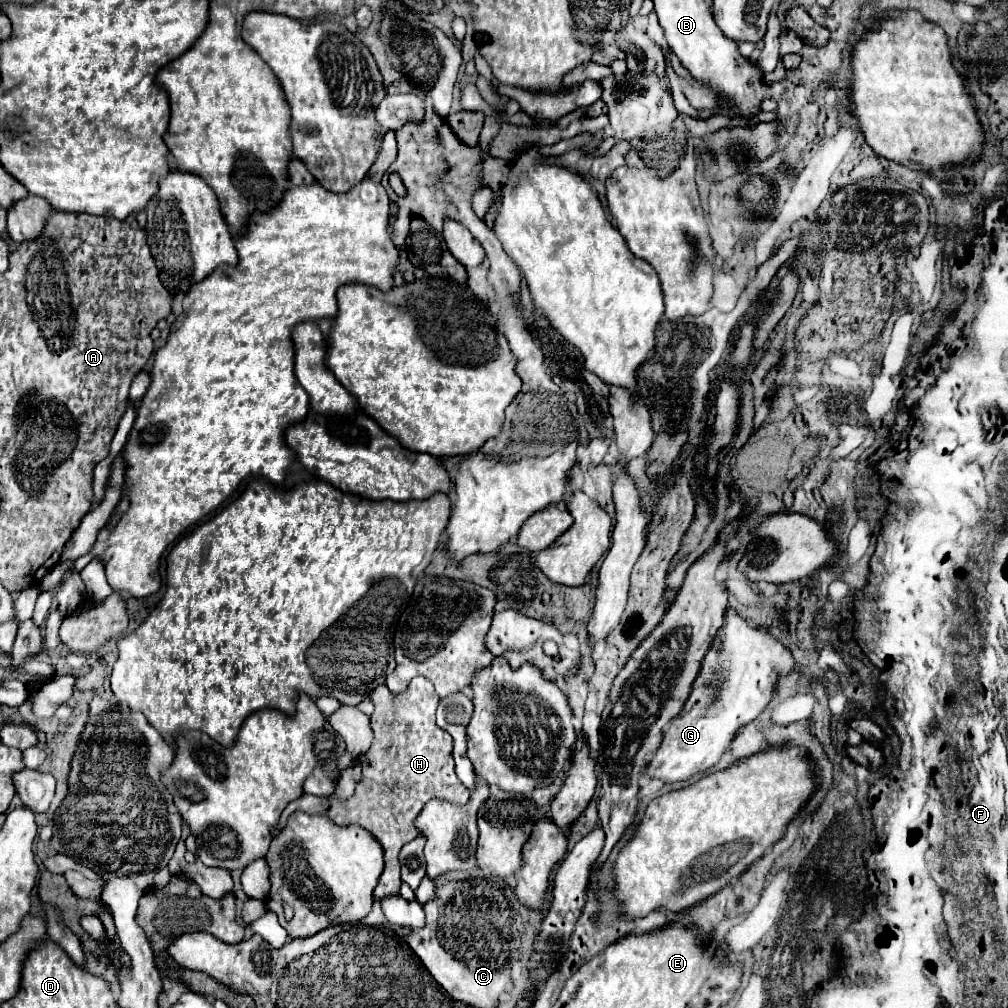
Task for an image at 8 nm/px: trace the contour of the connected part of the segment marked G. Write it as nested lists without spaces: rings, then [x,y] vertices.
[[[728,609],[724,625],[704,655],[690,697],[680,715],[664,729],[662,745],[650,757],[646,775],[662,779],[664,783],[674,783],[716,765],[736,733],[768,707],[778,679],[788,677],[794,667],[796,661],[782,641],[778,641],[766,627],[754,625],[752,619]]]

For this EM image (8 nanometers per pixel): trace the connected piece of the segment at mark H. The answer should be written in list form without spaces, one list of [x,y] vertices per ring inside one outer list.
[[[416,677],[410,681],[402,695],[392,695],[386,685],[376,687],[370,695],[376,705],[372,713],[374,745],[366,753],[362,765],[362,779],[356,785],[354,795],[348,801],[340,801],[330,795],[328,817],[338,825],[360,825],[370,831],[384,847],[384,873],[374,889],[374,901],[399,894],[402,883],[398,861],[400,849],[412,839],[420,837],[416,831],[416,815],[424,809],[424,803],[432,799],[446,799],[456,805],[464,805],[470,799],[470,791],[460,783],[454,771],[452,759],[452,737],[448,731],[436,727],[436,707],[438,695],[432,681]]]

